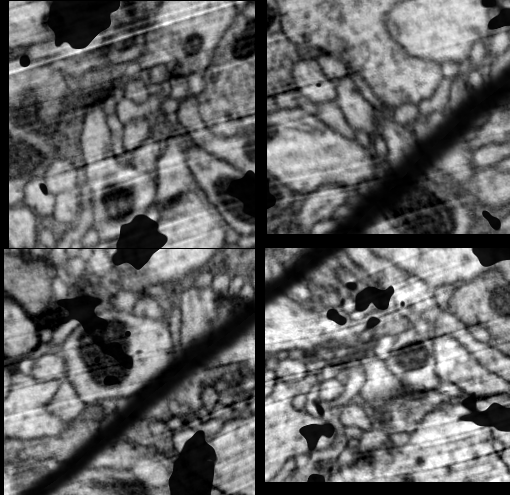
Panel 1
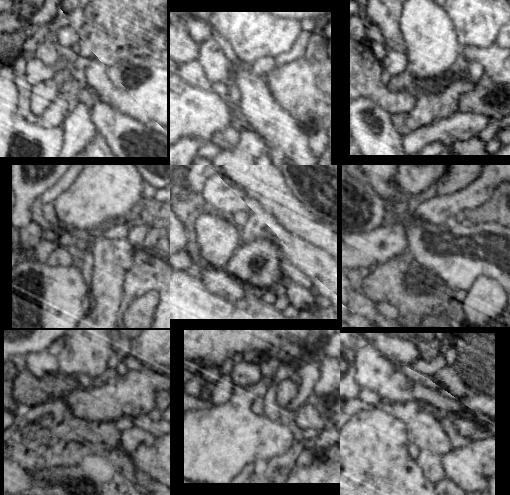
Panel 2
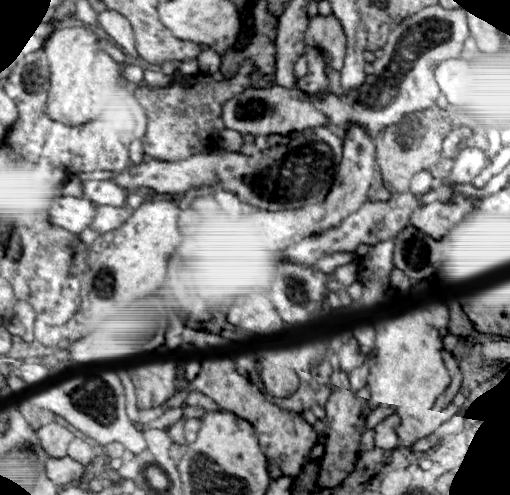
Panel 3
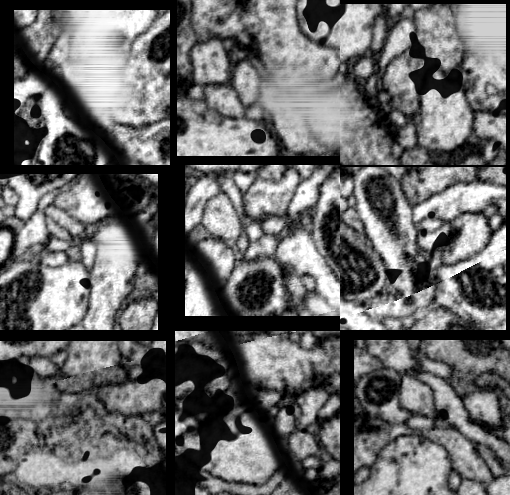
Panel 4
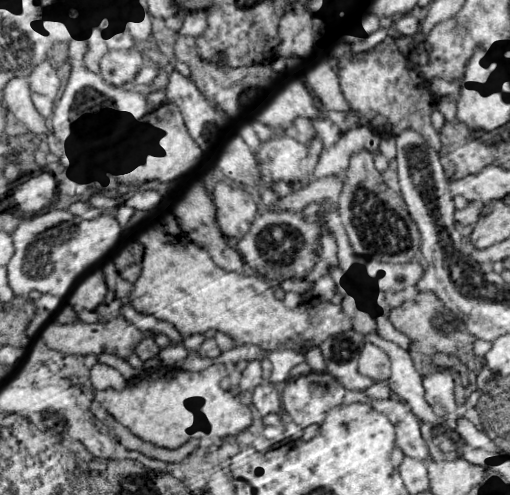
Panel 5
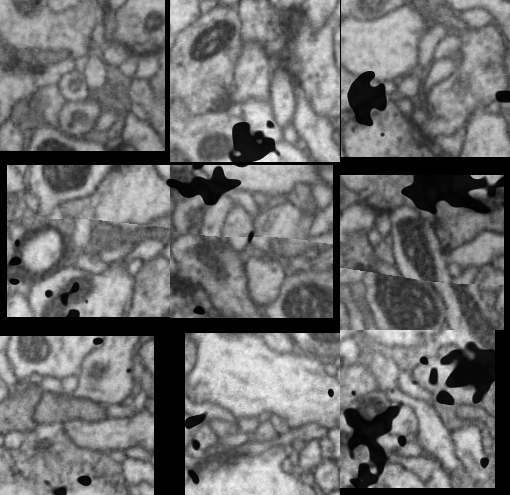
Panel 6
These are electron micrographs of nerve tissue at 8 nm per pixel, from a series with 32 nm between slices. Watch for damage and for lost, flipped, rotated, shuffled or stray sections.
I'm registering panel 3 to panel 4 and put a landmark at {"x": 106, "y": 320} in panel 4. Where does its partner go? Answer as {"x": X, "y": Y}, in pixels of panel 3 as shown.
{"x": 266, "y": 407}

